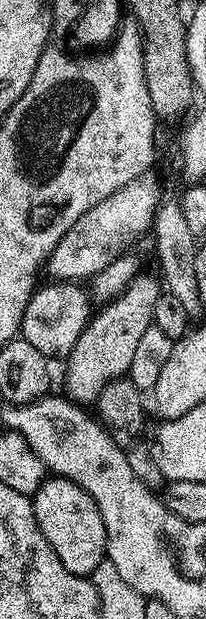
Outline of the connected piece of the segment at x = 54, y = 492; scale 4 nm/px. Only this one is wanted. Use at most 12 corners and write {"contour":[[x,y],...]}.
{"contour":[[53,475],[30,499],[62,566],[91,577],[108,531],[94,498]]}

